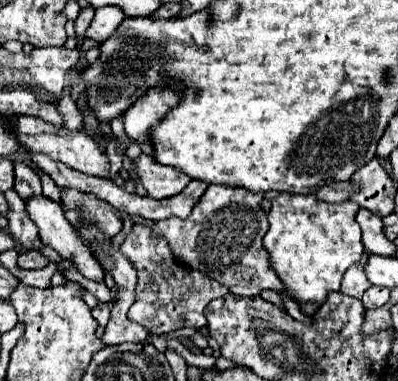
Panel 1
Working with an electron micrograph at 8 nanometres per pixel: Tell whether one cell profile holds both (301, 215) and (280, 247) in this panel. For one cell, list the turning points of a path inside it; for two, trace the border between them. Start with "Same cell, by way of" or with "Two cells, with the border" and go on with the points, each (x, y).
Same cell, by way of (301, 229)

